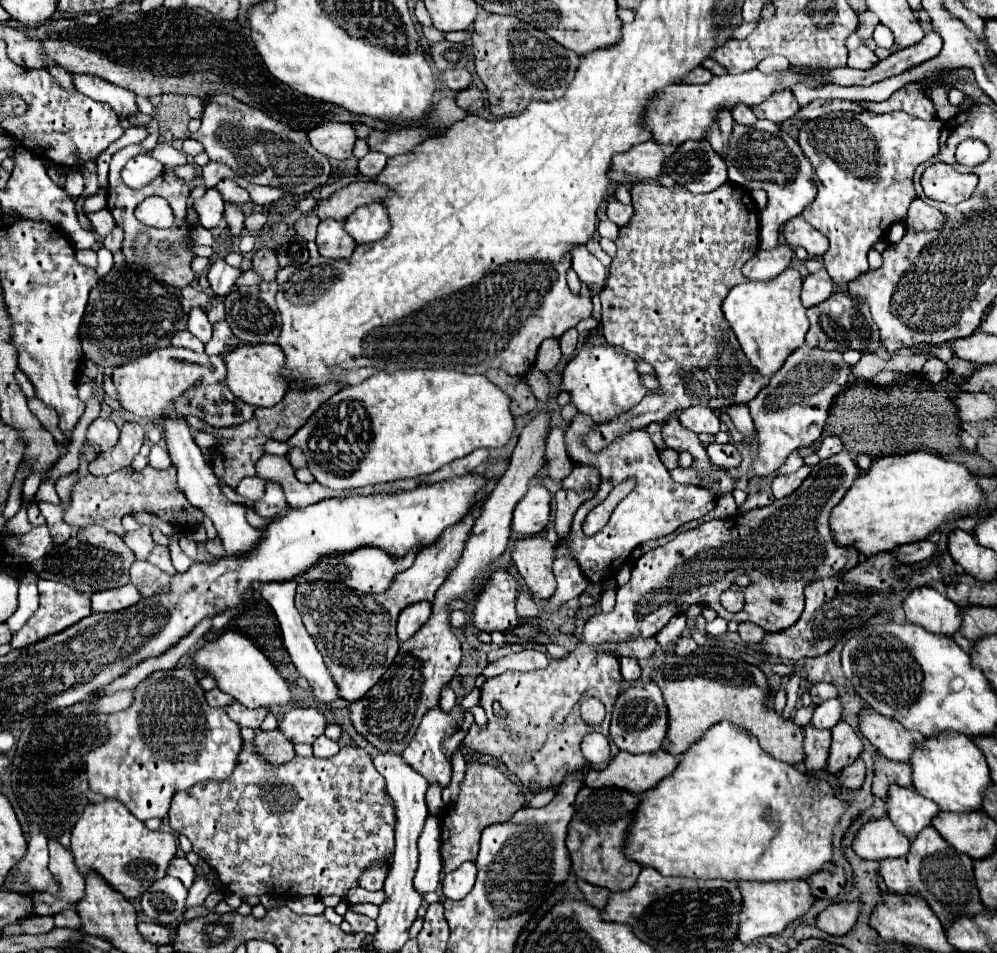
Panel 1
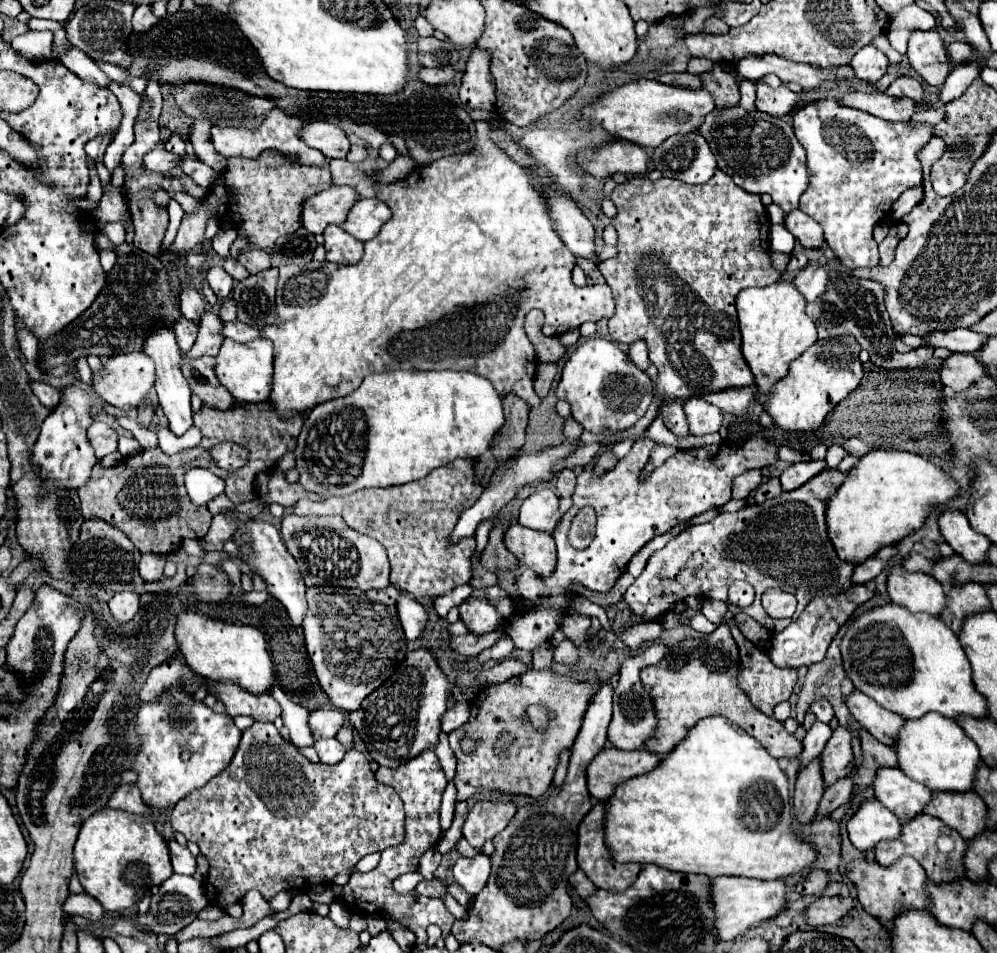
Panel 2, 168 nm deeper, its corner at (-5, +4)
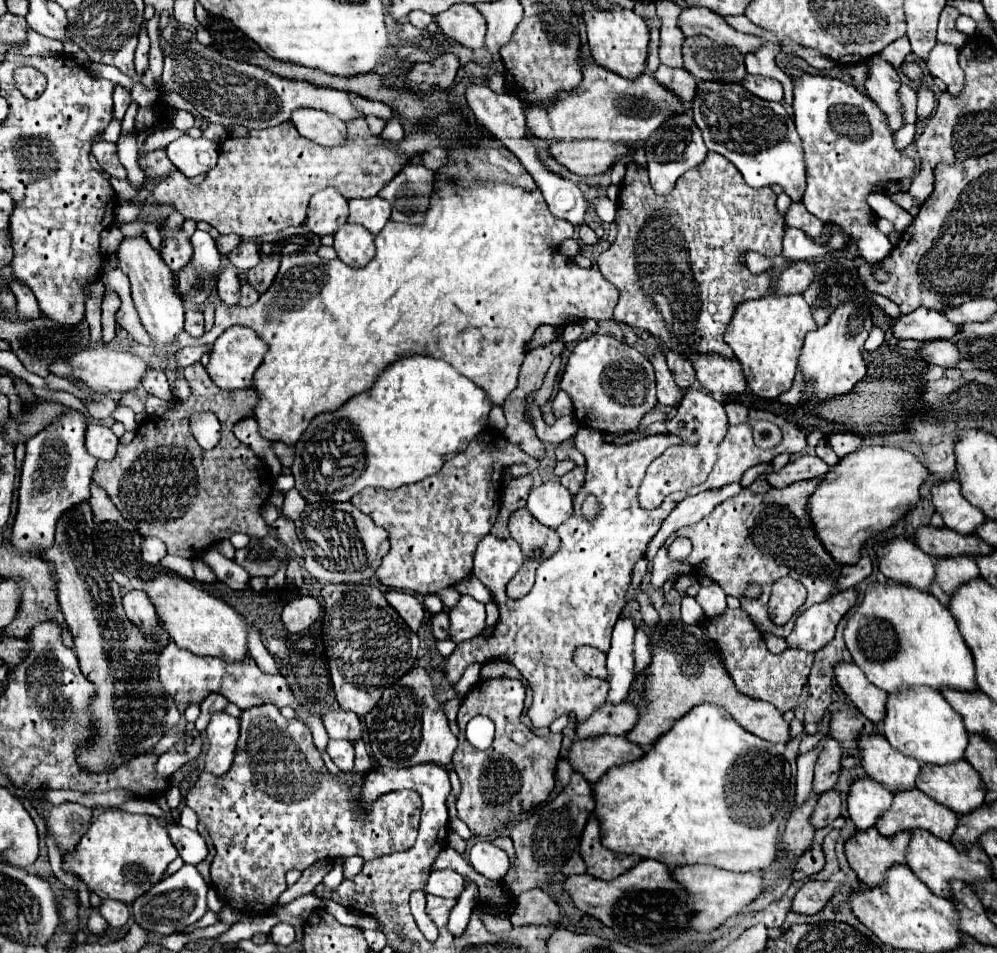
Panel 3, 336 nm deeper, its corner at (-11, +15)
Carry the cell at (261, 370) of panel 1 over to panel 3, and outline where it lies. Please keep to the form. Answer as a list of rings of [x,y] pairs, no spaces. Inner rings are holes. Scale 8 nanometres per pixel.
[[[234,325],[226,329],[212,345],[212,353],[210,353],[206,371],[210,379],[216,383],[216,387],[220,389],[248,389],[252,387],[254,371],[260,367],[264,355],[266,355],[266,343],[252,329]]]

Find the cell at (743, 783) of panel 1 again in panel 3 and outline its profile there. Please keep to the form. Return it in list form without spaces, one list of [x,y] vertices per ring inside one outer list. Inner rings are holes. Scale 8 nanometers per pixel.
[[[702,703],[694,705],[680,721],[676,721],[668,733],[658,737],[658,741],[638,759],[620,767],[610,769],[608,773],[602,775],[592,785],[592,795],[594,795],[594,817],[600,823],[600,841],[606,849],[618,851],[618,853],[636,853],[644,859],[656,859],[664,865],[670,867],[680,867],[680,865],[694,865],[694,863],[704,863],[704,865],[714,865],[718,869],[726,871],[760,871],[768,865],[772,865],[778,857],[778,825],[786,819],[786,787],[790,781],[790,765],[788,761],[776,751],[776,747],[770,741],[764,741],[748,731],[744,731],[732,717],[718,705]]]

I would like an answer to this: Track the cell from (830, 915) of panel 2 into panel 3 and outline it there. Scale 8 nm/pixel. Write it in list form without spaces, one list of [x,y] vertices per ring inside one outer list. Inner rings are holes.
[[[810,879],[794,895],[792,911],[802,913],[802,915],[814,915],[830,901],[830,897],[834,895],[836,889],[838,889],[838,883]]]

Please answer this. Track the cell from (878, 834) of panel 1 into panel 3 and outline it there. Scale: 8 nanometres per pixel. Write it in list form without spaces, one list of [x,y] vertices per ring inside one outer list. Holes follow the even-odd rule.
[[[870,777],[856,779],[848,791],[848,815],[854,821],[856,829],[866,831],[874,827],[880,813],[890,809],[892,797],[894,795],[878,781]]]

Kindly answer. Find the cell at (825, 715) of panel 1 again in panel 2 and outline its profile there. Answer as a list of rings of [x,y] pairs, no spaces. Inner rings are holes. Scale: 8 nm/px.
[[[816,720],[814,724],[812,724],[812,728],[806,732],[806,738],[804,738],[804,750],[802,750],[802,754],[800,754],[800,766],[804,768],[804,764],[808,764],[808,760],[812,760],[812,758],[816,758],[822,750],[824,750],[824,746],[826,746],[826,742],[830,740],[830,736],[832,736],[832,728],[830,728],[830,724],[826,724],[826,722],[820,722],[820,720]]]

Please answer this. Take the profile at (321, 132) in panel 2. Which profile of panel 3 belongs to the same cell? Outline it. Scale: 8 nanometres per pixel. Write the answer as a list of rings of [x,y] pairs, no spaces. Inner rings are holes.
[[[300,107],[292,113],[292,123],[302,137],[324,147],[342,145],[342,141],[346,141],[346,123],[326,111]]]

